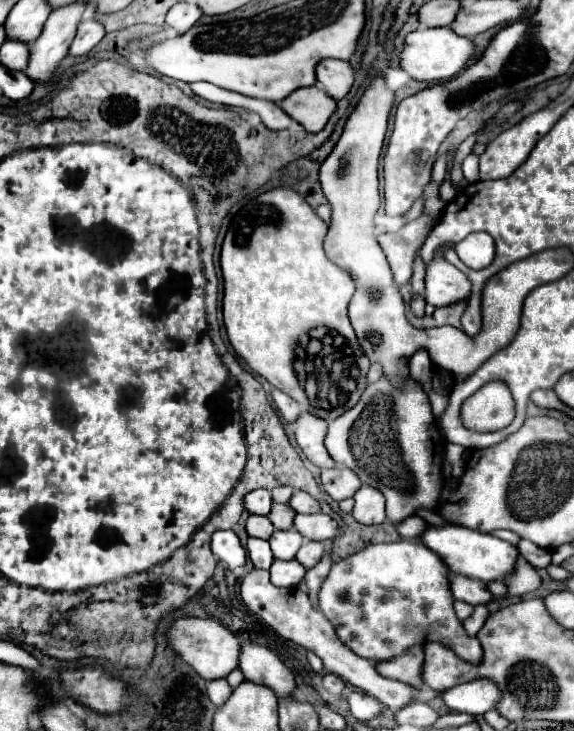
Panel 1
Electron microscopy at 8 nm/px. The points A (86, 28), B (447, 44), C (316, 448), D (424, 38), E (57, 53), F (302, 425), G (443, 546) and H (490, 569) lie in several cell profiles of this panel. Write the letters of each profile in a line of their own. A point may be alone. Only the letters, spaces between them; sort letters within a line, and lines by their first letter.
A
B D
C F
E
G H

